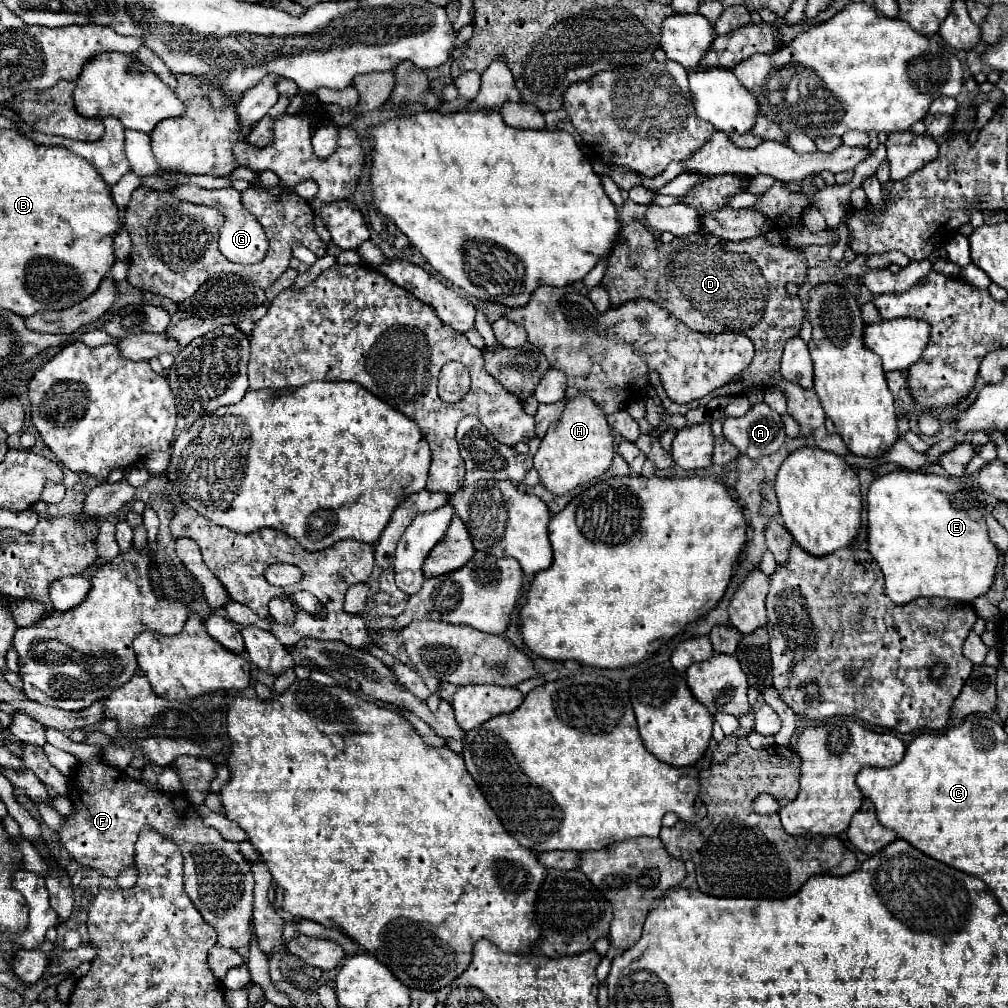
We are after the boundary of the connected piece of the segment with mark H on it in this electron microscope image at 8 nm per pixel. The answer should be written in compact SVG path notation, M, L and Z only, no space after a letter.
M579 395L567 401L561 419L550 426L542 439L539 451L533 457L535 469L541 475L541 483L551 493L569 493L573 487L603 475L613 463L613 431L607 423L607 415L597 403L591 403L587 395Z

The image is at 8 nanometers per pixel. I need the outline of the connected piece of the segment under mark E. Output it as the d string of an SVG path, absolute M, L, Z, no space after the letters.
M899 469L877 477L867 493L867 543L871 543L871 555L879 563L885 577L885 595L897 603L905 605L917 597L947 597L971 603L973 599L985 595L993 585L995 569L999 563L999 553L987 537L987 527L983 517L979 517L979 507L983 507L983 497L979 497L971 481L951 483L941 475L929 475L921 471Z

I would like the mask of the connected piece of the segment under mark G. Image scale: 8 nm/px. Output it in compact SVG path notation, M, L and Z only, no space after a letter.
M177 185L177 187L169 189L169 193L175 195L175 199L179 199L179 201L215 207L225 215L225 225L219 231L219 251L223 251L223 255L229 261L233 261L233 263L259 263L263 259L263 255L267 253L267 237L263 233L263 227L259 225L259 221L253 215L249 215L241 207L241 193L239 191L235 191L231 187L207 191L207 189L201 189L197 185Z

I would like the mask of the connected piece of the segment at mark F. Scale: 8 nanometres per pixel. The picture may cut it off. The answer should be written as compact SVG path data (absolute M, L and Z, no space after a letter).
M93 761L79 763L69 777L69 799L73 801L75 813L67 817L67 825L59 829L59 839L81 865L107 877L119 877L125 869L135 867L135 841L143 827L151 827L179 845L185 861L185 891L205 921L215 927L219 945L233 949L249 945L249 923L253 919L251 867L239 853L239 845L223 839L217 829L205 827L185 797L147 789L143 781L129 779L105 761Z

